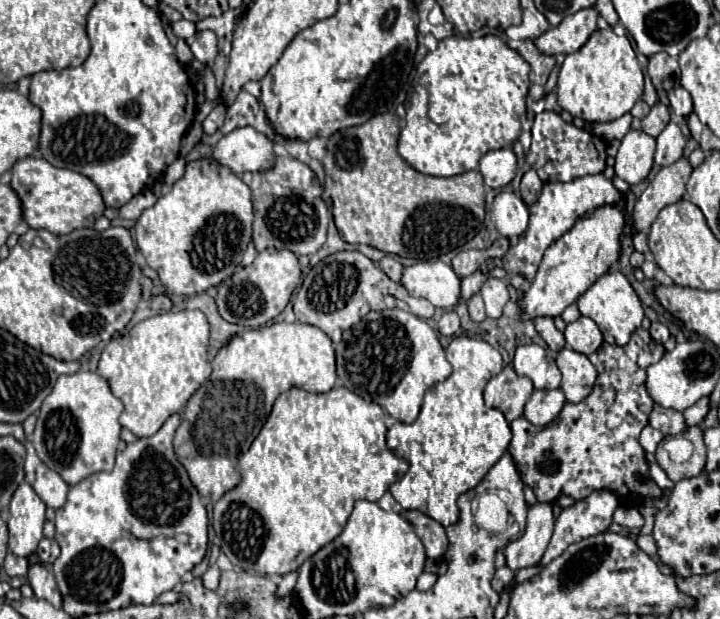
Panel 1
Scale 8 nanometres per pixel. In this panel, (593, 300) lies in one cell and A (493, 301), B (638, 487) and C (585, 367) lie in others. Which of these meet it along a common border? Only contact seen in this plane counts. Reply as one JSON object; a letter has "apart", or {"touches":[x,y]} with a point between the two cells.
{"A":"apart","B":{"touches":[626,343]},"C":"apart"}

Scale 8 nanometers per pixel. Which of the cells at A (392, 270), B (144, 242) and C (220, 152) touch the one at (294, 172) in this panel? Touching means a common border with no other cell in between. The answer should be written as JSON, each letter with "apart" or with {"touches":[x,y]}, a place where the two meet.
{"A":"apart","B":{"touches":[251,203]},"C":{"touches":[257,170]}}

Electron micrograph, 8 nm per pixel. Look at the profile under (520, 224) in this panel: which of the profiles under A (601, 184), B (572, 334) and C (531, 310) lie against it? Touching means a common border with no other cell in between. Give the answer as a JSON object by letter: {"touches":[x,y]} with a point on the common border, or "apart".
{"A":{"touches":[527,226]},"B":"apart","C":"apart"}

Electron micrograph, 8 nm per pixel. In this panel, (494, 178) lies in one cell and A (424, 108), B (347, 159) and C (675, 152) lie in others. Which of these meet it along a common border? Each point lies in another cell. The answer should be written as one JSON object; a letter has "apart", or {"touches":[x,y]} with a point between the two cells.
{"A":{"touches":[488,151]},"B":{"touches":[482,178]},"C":"apart"}

